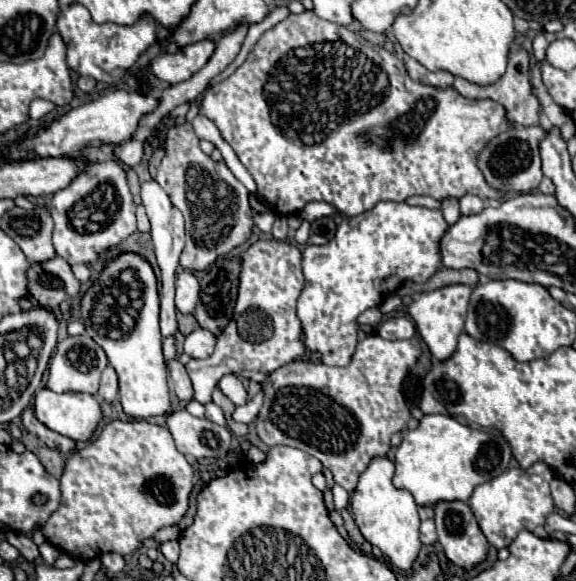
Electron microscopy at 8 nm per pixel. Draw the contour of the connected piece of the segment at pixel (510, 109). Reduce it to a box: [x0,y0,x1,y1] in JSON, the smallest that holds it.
[454,48,540,126]

